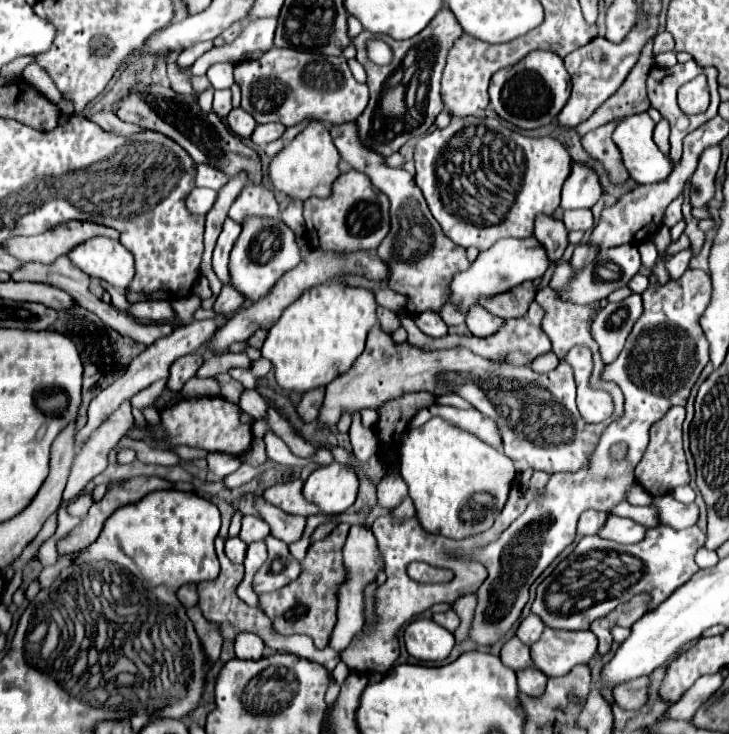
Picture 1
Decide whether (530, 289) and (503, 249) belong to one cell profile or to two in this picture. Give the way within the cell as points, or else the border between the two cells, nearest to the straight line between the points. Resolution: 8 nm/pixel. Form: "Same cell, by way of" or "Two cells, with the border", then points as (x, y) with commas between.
Two cells, with the border (480, 305), (483, 299), (488, 299), (498, 294), (505, 294), (507, 291), (513, 290), (516, 286), (522, 284), (522, 282), (533, 281)

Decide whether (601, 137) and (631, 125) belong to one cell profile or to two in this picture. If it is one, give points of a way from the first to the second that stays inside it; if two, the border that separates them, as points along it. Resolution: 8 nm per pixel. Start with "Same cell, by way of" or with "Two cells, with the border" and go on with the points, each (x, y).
Two cells, with the border (620, 119), (618, 127), (614, 130), (613, 139), (615, 145), (620, 149), (623, 165), (628, 169), (630, 177)

